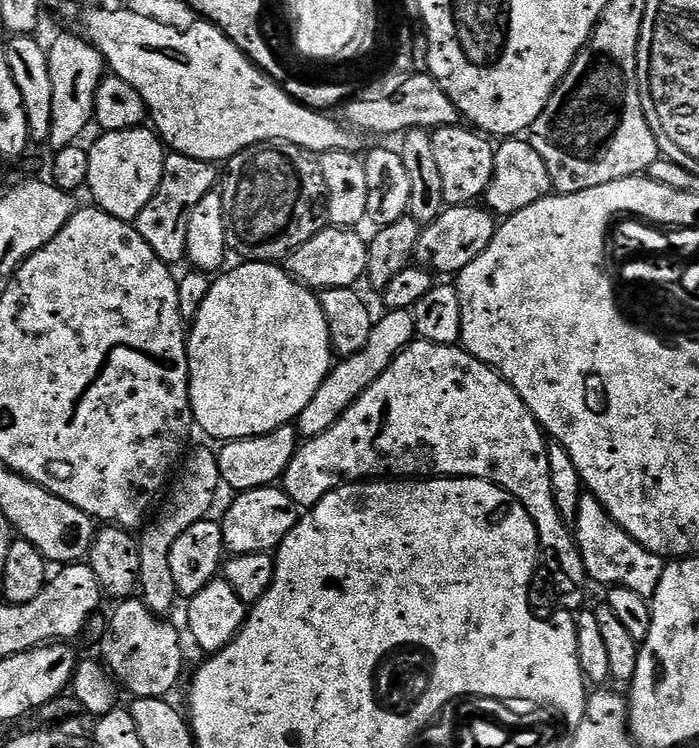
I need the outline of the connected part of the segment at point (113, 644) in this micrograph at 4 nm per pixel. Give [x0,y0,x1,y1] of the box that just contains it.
[100,598,184,697]

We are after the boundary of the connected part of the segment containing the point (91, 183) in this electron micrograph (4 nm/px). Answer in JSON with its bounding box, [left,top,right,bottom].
[87,127,166,221]

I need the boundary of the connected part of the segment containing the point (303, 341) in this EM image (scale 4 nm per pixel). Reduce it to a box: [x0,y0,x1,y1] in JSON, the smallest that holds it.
[186,262,334,442]

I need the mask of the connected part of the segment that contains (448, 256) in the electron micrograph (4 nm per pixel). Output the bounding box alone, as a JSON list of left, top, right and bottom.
[415,203,498,274]

